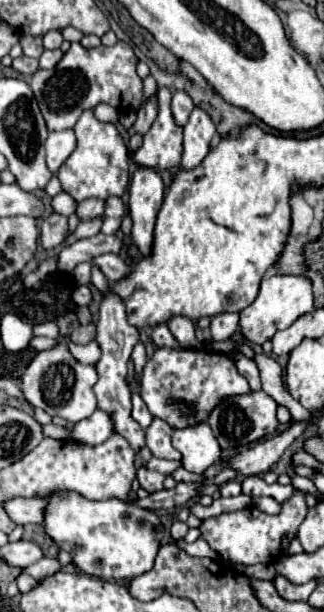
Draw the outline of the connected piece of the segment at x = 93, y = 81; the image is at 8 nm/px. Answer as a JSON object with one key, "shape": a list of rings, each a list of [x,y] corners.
{"shape":[[[73,42],[65,52],[61,62],[51,70],[37,70],[29,86],[39,102],[39,110],[47,122],[49,130],[65,130],[73,128],[79,116],[85,110],[95,108],[101,102],[111,104],[117,110],[127,112],[137,110],[137,104],[143,100],[143,82],[137,76],[137,56],[127,42],[117,42],[115,46],[99,46],[99,48],[83,48],[79,42]]]}

